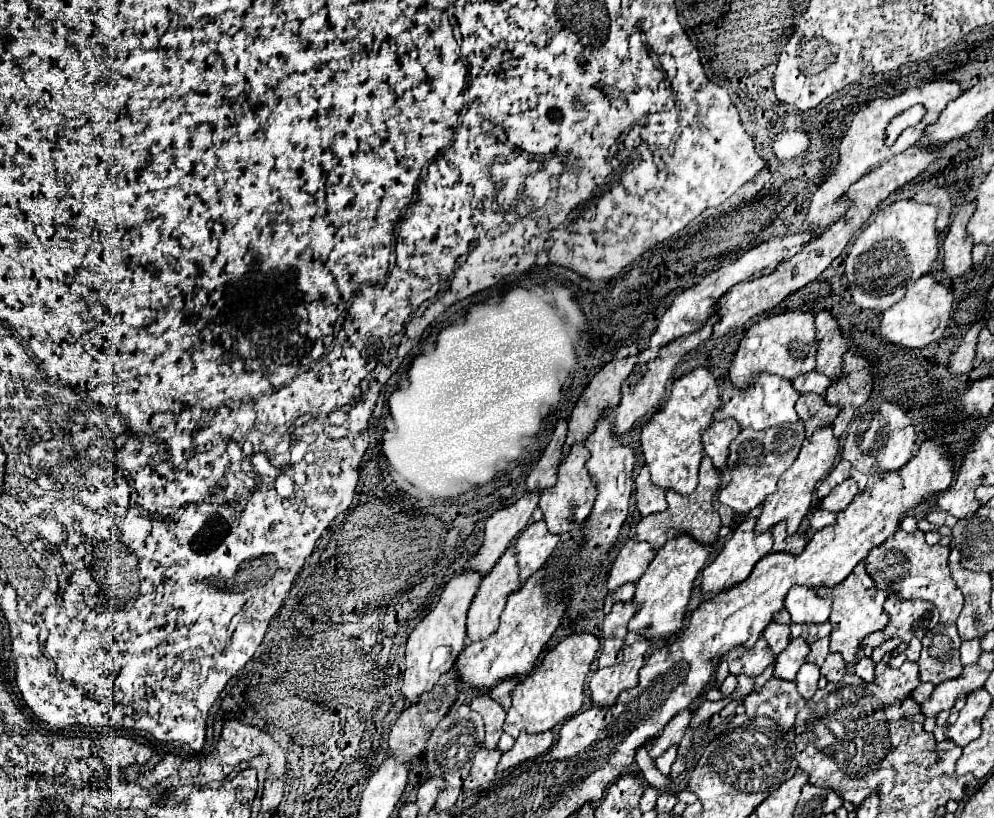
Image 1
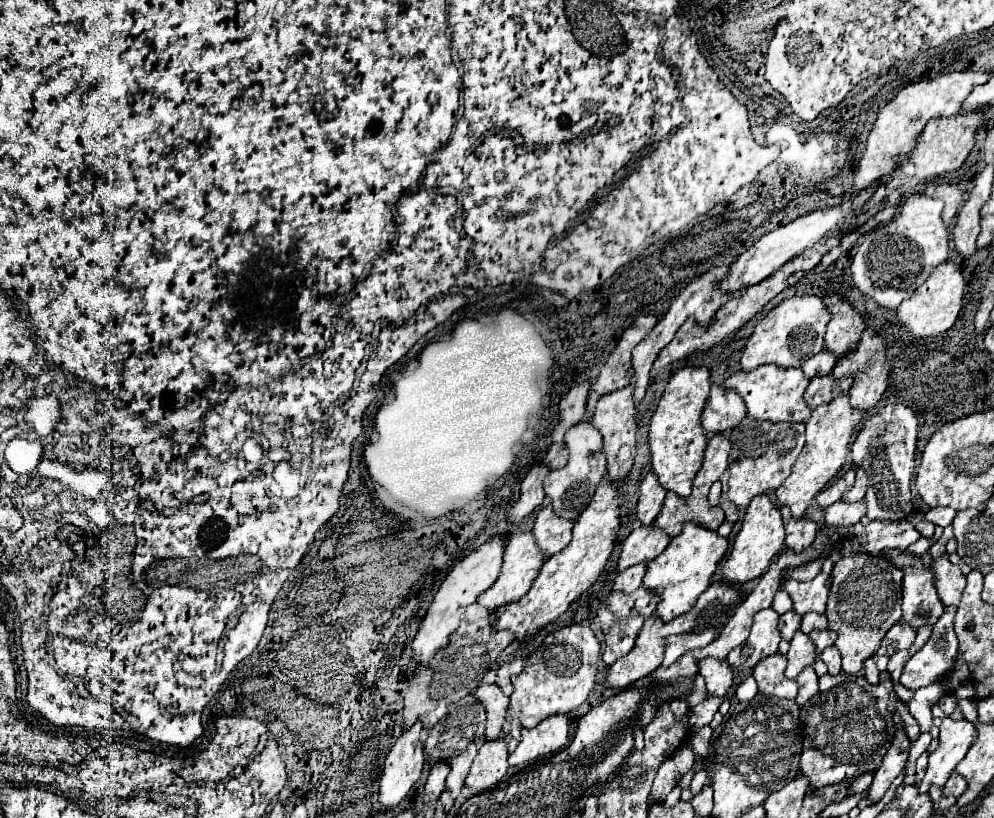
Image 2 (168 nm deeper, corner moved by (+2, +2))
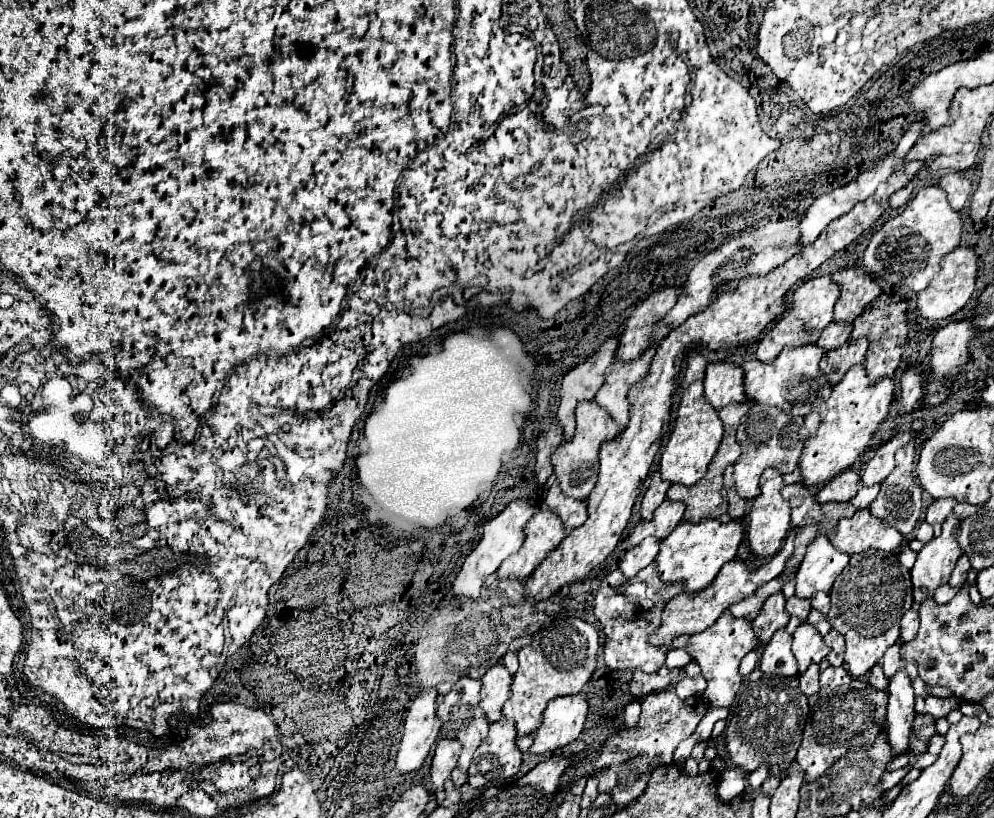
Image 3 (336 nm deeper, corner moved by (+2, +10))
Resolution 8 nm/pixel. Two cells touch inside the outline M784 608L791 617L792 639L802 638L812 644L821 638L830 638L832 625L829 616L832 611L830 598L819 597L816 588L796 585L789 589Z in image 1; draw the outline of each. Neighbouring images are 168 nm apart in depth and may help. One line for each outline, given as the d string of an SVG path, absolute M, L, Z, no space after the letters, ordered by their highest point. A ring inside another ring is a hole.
M796 585L785 596L784 608L790 614L792 624L821 624L828 621L832 602L830 598L819 597L816 588Z
M829 620L826 623L805 623L805 624L790 624L792 639L802 638L807 644L812 644L821 638L830 638L832 625Z

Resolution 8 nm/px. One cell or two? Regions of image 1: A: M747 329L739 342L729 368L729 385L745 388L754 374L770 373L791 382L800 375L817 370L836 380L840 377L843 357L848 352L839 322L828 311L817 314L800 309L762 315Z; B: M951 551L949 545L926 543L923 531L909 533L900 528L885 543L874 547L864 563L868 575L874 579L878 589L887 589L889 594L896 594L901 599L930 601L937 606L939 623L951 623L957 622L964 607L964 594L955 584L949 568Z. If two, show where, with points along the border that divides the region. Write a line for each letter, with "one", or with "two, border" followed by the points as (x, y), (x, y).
A: two, border (816, 314), (814, 317), (815, 336), (817, 339), (815, 353), (816, 369)
B: one

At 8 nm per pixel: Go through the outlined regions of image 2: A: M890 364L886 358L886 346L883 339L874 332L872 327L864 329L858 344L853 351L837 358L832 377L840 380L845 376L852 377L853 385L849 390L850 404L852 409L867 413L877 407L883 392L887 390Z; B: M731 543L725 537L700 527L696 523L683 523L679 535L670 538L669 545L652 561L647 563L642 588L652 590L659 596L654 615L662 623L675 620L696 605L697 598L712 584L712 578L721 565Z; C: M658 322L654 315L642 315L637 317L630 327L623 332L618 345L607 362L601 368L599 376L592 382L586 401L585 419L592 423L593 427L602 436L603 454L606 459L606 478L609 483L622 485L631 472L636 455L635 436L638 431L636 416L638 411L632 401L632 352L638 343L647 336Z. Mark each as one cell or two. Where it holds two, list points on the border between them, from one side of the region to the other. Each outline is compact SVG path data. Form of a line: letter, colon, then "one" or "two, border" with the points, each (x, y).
A: one
B: one
C: two, border (631, 384), (606, 393), (595, 404), (592, 415), (587, 419)

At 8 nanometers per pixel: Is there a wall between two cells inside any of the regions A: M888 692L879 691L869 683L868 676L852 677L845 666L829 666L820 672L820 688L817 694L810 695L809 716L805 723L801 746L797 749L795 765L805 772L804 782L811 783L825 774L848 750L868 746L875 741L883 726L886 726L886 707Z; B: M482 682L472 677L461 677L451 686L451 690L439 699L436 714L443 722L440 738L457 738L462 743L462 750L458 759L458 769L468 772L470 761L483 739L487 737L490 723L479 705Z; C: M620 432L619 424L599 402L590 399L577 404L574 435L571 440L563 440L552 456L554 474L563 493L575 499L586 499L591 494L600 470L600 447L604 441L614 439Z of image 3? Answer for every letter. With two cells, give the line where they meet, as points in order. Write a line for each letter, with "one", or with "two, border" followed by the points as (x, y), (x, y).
A: one
B: one
C: one

